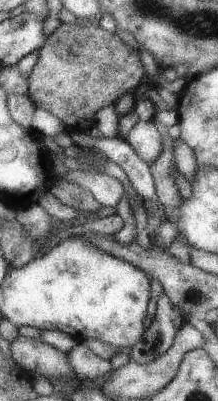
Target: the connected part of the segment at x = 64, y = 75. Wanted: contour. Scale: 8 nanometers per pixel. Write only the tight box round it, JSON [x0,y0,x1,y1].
[27,22,145,132]

